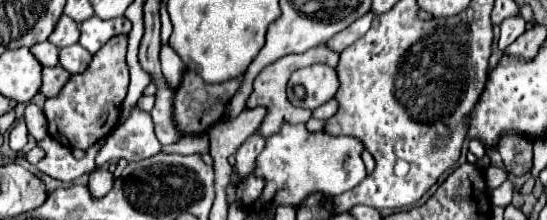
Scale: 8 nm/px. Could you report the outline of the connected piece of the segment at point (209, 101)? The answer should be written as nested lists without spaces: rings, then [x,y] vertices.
[[[185,72],[183,82],[177,88],[175,98],[173,98],[173,116],[175,116],[177,128],[181,130],[181,134],[203,134],[209,130],[209,126],[219,122],[223,112],[225,112],[225,104],[235,94],[241,80],[243,78],[229,80],[223,84],[205,84],[195,72]]]

